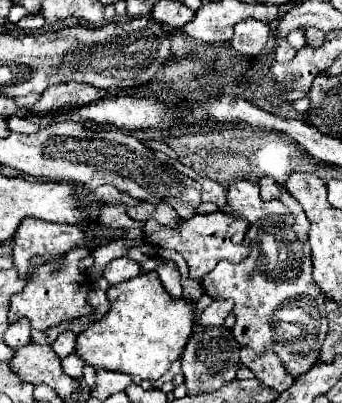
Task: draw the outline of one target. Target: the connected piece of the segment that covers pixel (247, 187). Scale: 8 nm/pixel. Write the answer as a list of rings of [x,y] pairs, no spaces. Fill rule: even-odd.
[[[239,180],[227,188],[227,204],[235,218],[245,218],[249,222],[257,222],[267,214],[285,214],[287,208],[279,200],[265,202],[259,196],[259,186],[255,182]]]

